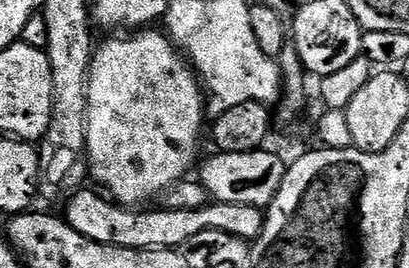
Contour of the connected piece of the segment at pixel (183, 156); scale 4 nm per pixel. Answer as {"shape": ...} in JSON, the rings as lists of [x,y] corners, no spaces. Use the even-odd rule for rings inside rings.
{"shape":[[[134,29],[129,33],[122,33],[119,39],[106,39],[97,44],[94,57],[90,61],[90,80],[88,81],[88,117],[86,118],[86,159],[90,162],[88,172],[91,180],[99,183],[99,188],[108,192],[113,202],[123,205],[146,205],[149,199],[157,200],[162,192],[171,185],[178,183],[191,174],[190,171],[199,162],[198,146],[202,143],[202,122],[208,119],[208,112],[204,102],[204,87],[195,70],[184,58],[181,51],[174,46],[170,36],[158,29]]]}

